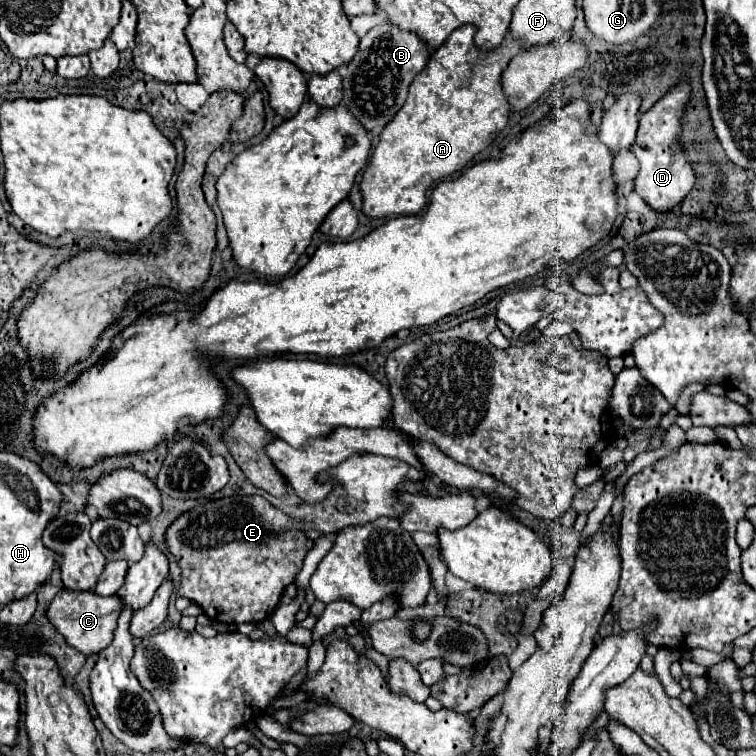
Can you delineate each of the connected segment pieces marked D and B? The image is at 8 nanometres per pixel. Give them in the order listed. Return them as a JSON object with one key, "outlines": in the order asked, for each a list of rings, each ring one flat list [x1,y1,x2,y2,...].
{"outlines":[[[681,83,673,91,669,91,659,103,655,103,647,113,639,117,637,139,631,145,631,151,635,153,641,165,635,179,635,191,655,213,675,211,681,205,681,201,689,195,695,183,693,167,685,161,685,153,675,143,675,139,681,133,681,115,687,99,689,99,689,83]],[[379,23,361,39,357,55,347,65,341,105,355,115,363,129,379,131,403,107,407,89,413,77,427,65,427,59,429,49,415,33,401,31,389,23]]]}

